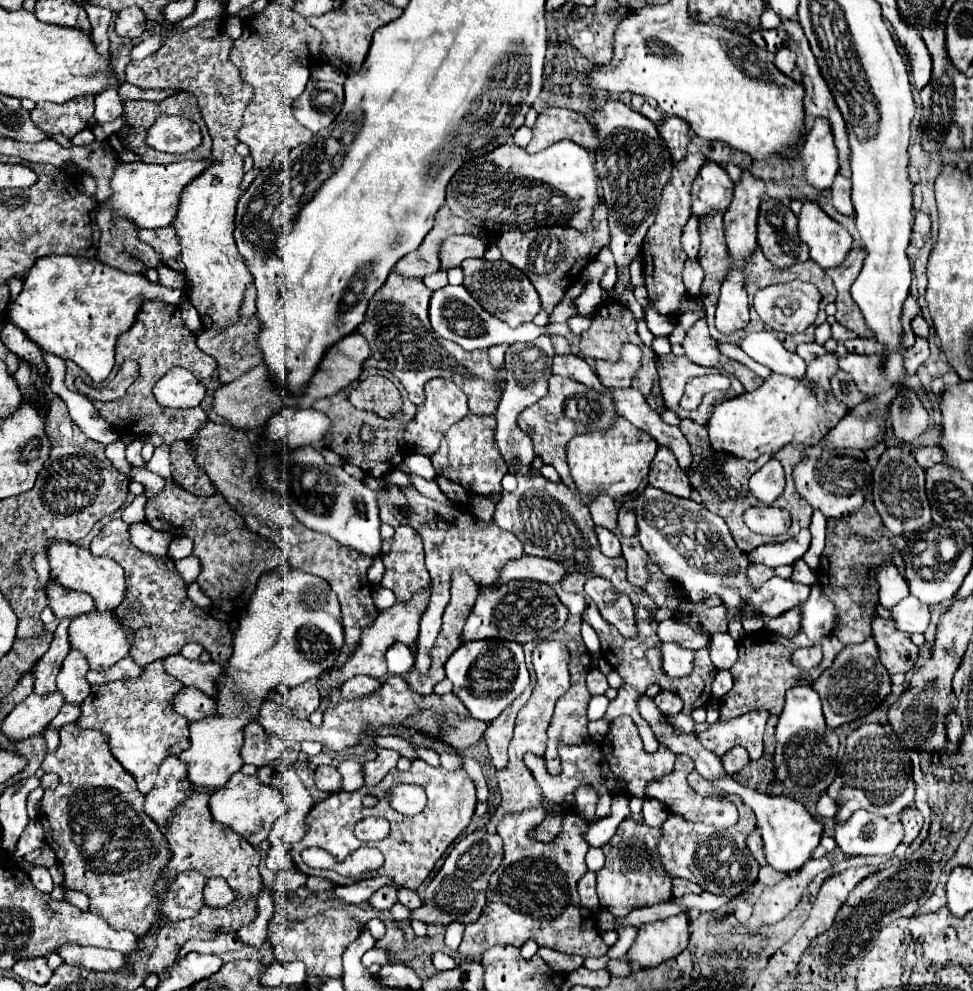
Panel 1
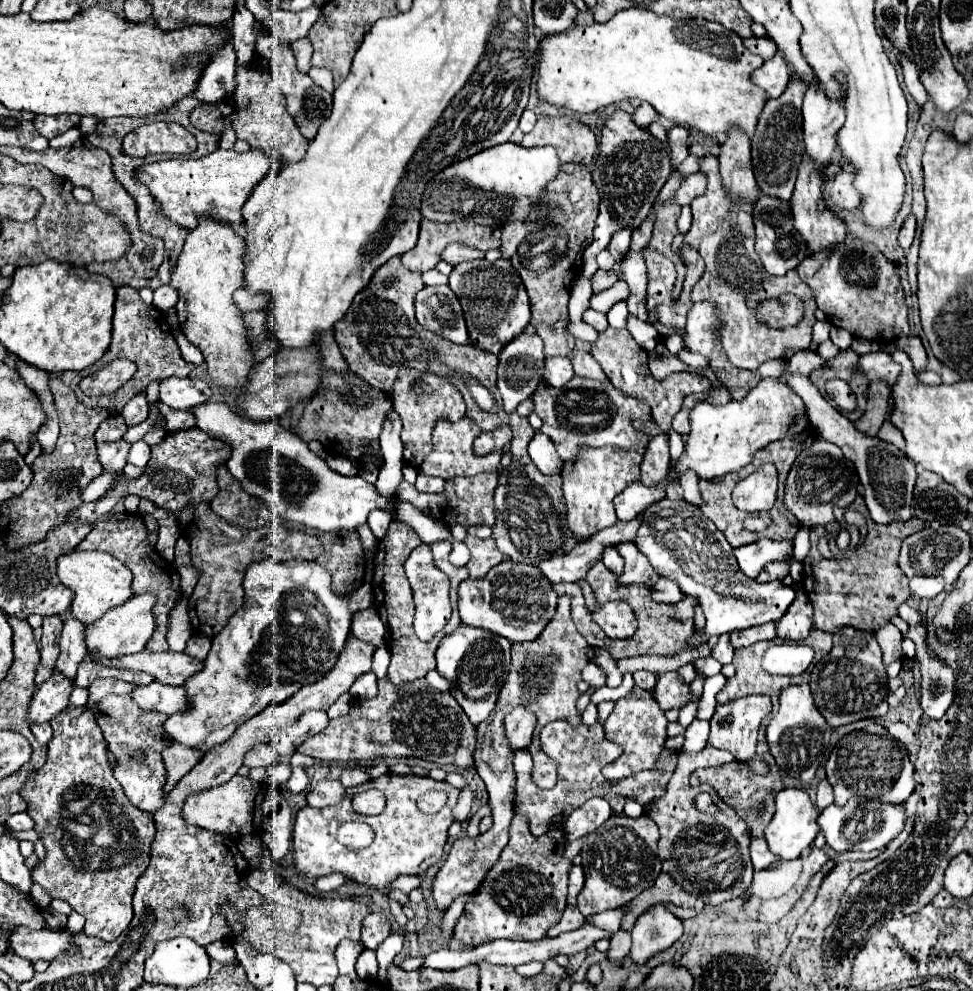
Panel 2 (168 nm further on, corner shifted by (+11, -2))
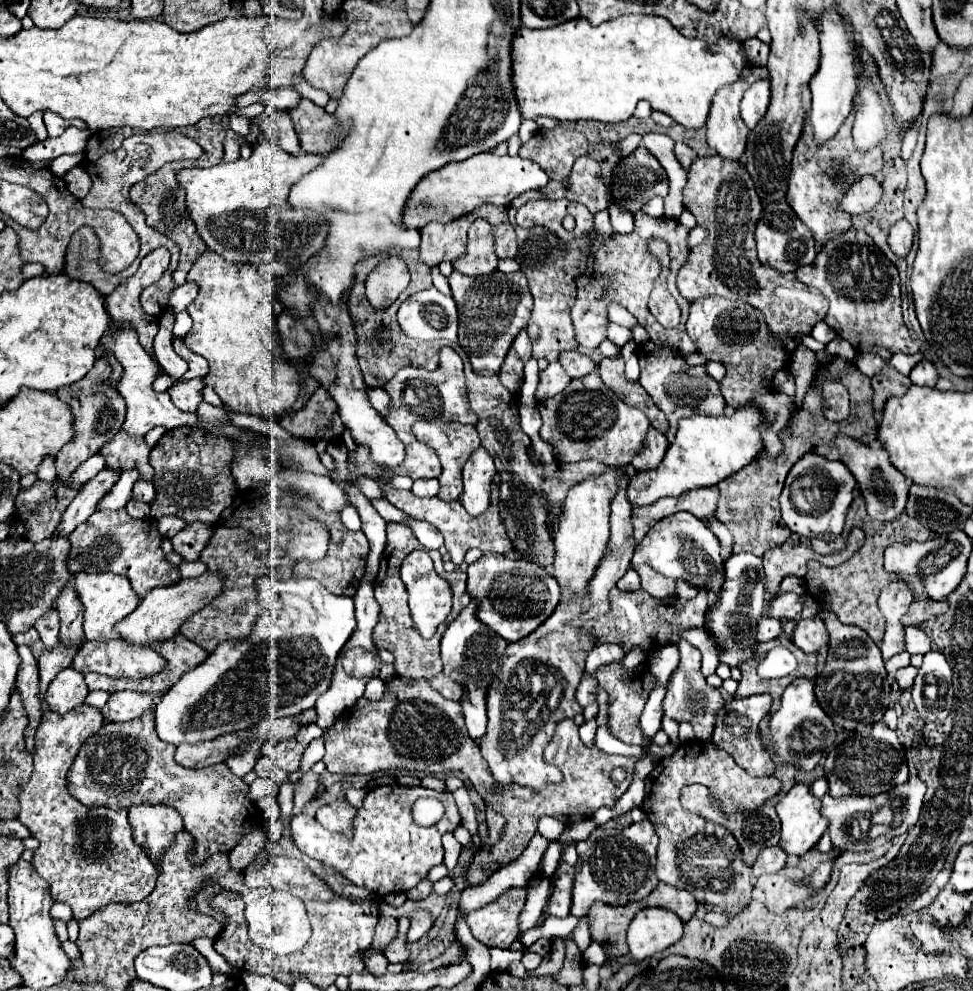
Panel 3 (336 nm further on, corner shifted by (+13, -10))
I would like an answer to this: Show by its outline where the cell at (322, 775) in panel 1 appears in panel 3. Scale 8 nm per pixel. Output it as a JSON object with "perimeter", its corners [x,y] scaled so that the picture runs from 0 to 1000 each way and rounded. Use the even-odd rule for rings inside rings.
{"perimeter":[[[346,806],[340,812],[334,812],[326,818],[326,828],[344,841],[353,841],[357,845],[363,843],[363,824],[365,824],[367,816],[361,814],[355,806]]]}

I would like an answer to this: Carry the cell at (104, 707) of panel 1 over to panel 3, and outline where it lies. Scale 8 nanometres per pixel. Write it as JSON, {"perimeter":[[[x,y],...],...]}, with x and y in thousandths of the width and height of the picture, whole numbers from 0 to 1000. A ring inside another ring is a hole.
{"perimeter":[[[141,812],[133,818],[137,849],[145,853],[157,873],[163,873],[168,861],[178,853],[180,843],[188,839],[186,822],[170,812]]]}

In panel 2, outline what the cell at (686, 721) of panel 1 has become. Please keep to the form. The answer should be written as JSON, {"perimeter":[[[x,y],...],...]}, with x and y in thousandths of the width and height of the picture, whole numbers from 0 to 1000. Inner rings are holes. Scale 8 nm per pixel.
{"perimeter":[[[653,693],[649,697],[649,701],[644,701],[642,705],[632,709],[630,719],[626,721],[626,726],[622,728],[622,744],[628,750],[634,750],[636,754],[640,754],[640,760],[636,766],[632,766],[630,770],[622,772],[618,776],[620,784],[624,788],[636,788],[640,784],[646,784],[655,778],[665,778],[673,774],[673,768],[677,766],[677,762],[683,754],[683,746],[686,746],[686,724],[683,719],[677,715],[675,707],[671,705],[669,697],[661,697],[657,693]]]}

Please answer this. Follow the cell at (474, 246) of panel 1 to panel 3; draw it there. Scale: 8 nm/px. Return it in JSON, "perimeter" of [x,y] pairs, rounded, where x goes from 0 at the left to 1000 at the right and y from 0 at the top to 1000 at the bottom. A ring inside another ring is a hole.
{"perimeter":[[[488,221],[482,229],[480,255],[466,263],[466,269],[476,277],[503,277],[511,273],[511,255],[509,255],[509,237],[505,227],[498,221]]]}

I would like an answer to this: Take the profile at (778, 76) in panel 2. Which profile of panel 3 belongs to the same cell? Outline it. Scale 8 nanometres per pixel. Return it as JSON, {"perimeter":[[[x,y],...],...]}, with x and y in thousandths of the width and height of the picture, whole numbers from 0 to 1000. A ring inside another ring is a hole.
{"perimeter":[[[778,82],[766,92],[762,102],[762,120],[770,130],[776,130],[776,126],[786,118],[790,98],[792,98],[790,82]]]}

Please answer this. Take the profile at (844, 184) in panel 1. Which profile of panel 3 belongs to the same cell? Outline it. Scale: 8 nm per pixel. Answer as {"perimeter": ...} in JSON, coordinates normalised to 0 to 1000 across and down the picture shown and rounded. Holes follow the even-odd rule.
{"perimeter":[[[889,177],[873,191],[873,195],[866,199],[864,209],[875,217],[887,217],[893,215],[903,205],[905,197],[908,197],[905,183],[899,177]]]}

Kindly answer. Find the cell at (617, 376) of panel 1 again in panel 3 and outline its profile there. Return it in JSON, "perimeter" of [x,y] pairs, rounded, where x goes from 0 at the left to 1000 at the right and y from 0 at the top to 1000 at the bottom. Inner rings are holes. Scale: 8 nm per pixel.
{"perimeter":[[[593,352],[589,354],[579,354],[575,358],[575,366],[579,368],[579,372],[583,374],[585,380],[593,382],[593,380],[601,380],[603,376],[607,376],[612,372],[612,366],[607,364],[607,360],[595,356]]]}

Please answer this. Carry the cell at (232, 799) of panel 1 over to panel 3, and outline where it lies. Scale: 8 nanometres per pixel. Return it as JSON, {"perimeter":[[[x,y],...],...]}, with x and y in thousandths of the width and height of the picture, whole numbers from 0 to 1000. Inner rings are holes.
{"perimeter":[[[149,717],[139,728],[128,730],[106,730],[106,734],[96,740],[89,750],[81,756],[71,780],[69,780],[69,796],[71,800],[83,808],[87,814],[110,814],[110,816],[133,816],[137,812],[172,812],[184,818],[190,830],[190,839],[196,841],[200,853],[198,863],[194,863],[194,869],[198,873],[205,873],[213,869],[219,861],[235,861],[244,849],[248,849],[248,841],[260,832],[260,828],[270,828],[268,820],[260,810],[254,806],[256,794],[250,790],[250,786],[242,784],[231,770],[225,770],[221,774],[213,776],[190,776],[180,770],[178,766],[180,752],[170,750],[161,744],[159,738],[159,719]]]}

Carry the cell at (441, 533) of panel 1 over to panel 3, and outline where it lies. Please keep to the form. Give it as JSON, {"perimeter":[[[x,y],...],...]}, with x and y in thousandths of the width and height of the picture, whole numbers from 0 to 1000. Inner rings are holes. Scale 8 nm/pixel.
{"perimeter":[[[424,556],[416,562],[414,570],[412,570],[412,584],[420,596],[420,615],[422,615],[422,623],[431,635],[431,639],[441,645],[449,631],[453,631],[461,617],[464,617],[464,594],[461,588],[447,576],[443,562],[439,560],[439,556]]]}

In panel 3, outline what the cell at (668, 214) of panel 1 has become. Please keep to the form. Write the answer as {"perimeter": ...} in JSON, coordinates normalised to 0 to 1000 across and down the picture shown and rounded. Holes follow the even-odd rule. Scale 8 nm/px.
{"perimeter":[[[686,257],[679,261],[679,267],[681,267],[681,271],[679,271],[677,280],[681,280],[681,282],[673,284],[673,290],[667,300],[667,314],[673,318],[673,322],[681,330],[696,330],[700,314],[698,314],[696,304],[686,294],[686,275],[688,275],[688,259]]]}

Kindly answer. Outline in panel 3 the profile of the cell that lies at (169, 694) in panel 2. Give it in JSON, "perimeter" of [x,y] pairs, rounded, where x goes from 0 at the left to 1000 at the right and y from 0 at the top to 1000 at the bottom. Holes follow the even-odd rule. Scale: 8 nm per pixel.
{"perimeter":[[[137,697],[114,699],[110,711],[104,715],[108,728],[133,728],[145,724],[149,715],[157,715],[165,703],[153,703]]]}

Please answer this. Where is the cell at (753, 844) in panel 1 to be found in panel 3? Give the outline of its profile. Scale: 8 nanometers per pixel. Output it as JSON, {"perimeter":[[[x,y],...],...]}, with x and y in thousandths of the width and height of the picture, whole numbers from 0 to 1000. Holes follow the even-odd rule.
{"perimeter":[[[790,855],[782,861],[782,865],[776,869],[774,873],[774,883],[780,885],[784,881],[799,881],[807,875],[809,871],[809,863],[803,855]]]}

